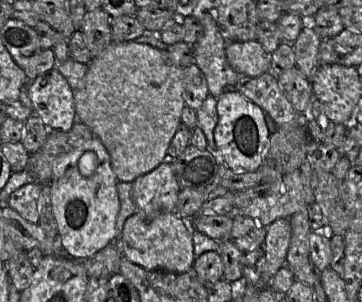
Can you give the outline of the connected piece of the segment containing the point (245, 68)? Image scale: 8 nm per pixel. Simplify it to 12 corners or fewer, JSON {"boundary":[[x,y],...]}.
{"boundary":[[258,41],[227,42],[226,57],[239,74],[269,71]]}

